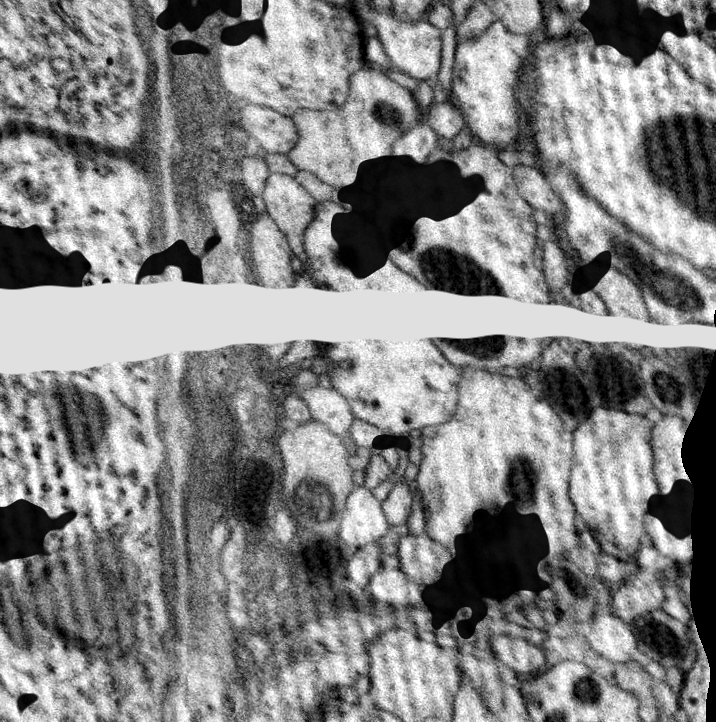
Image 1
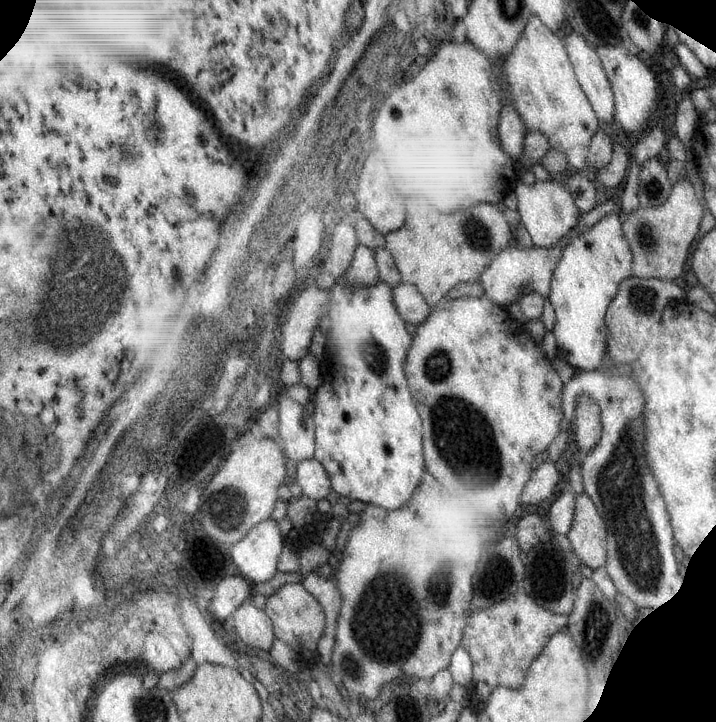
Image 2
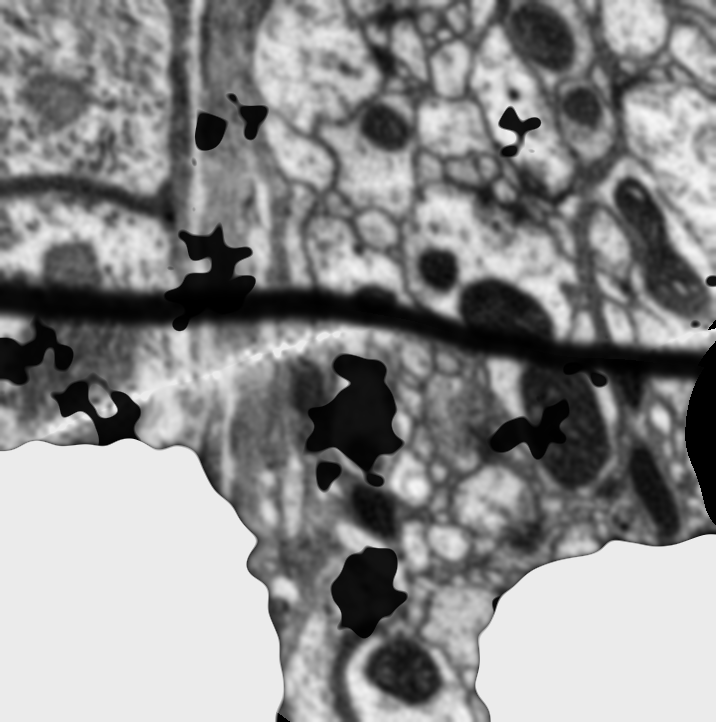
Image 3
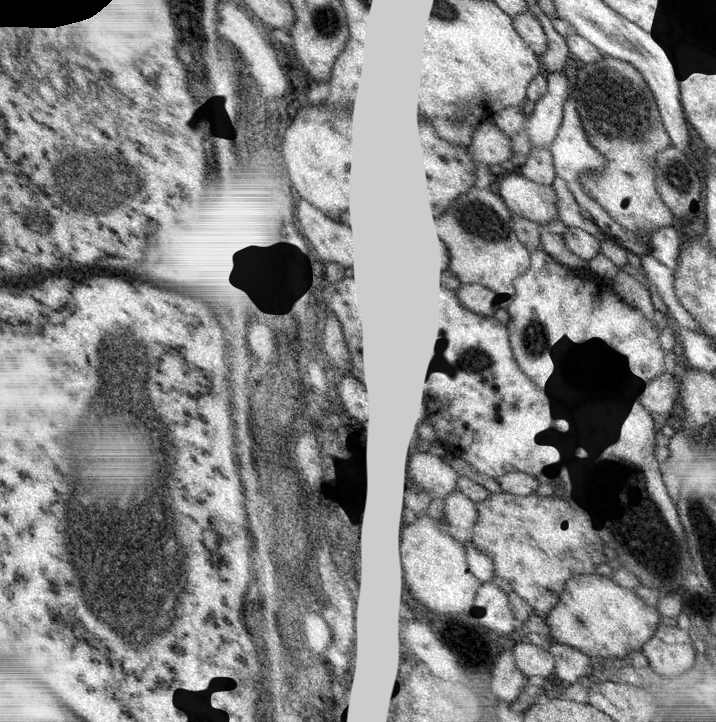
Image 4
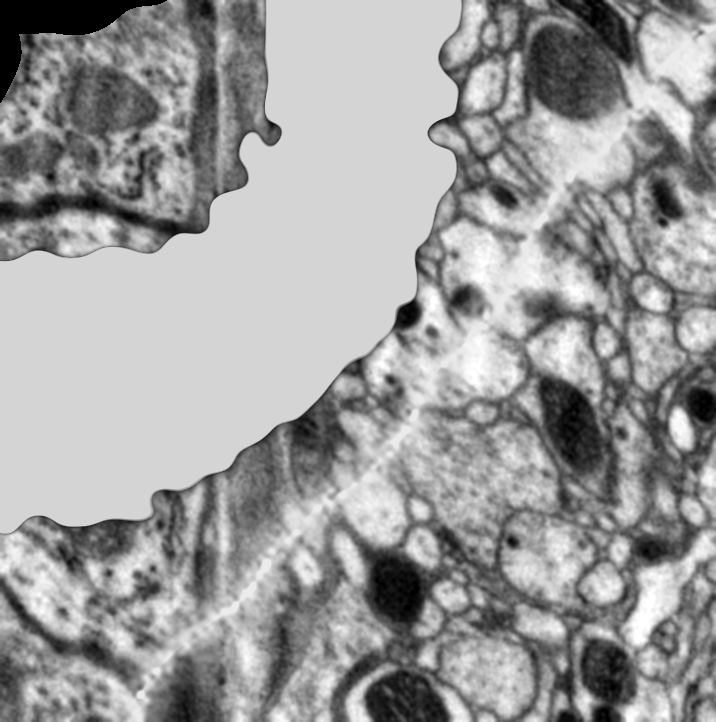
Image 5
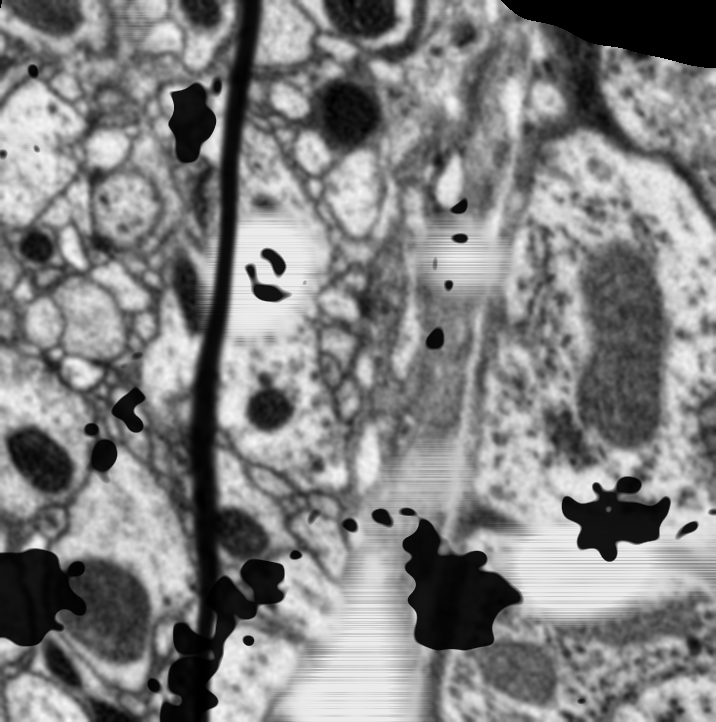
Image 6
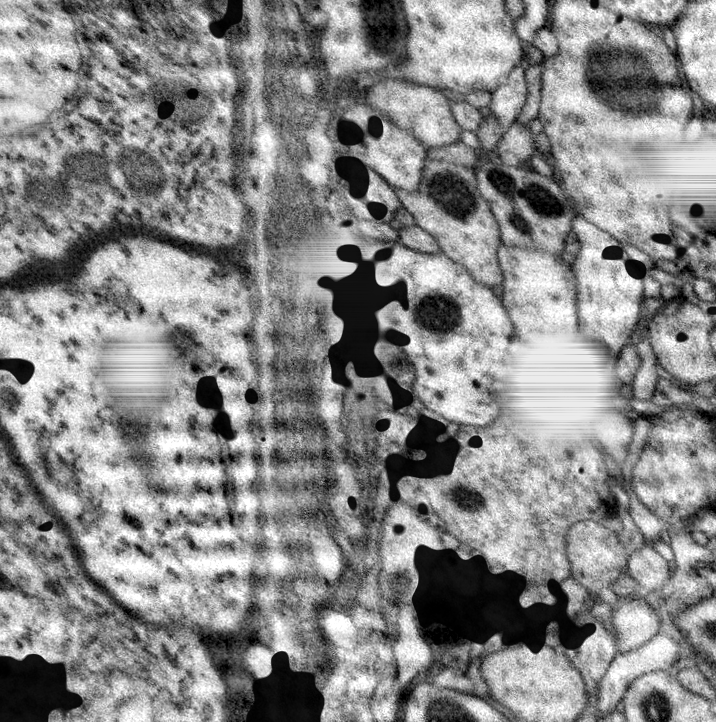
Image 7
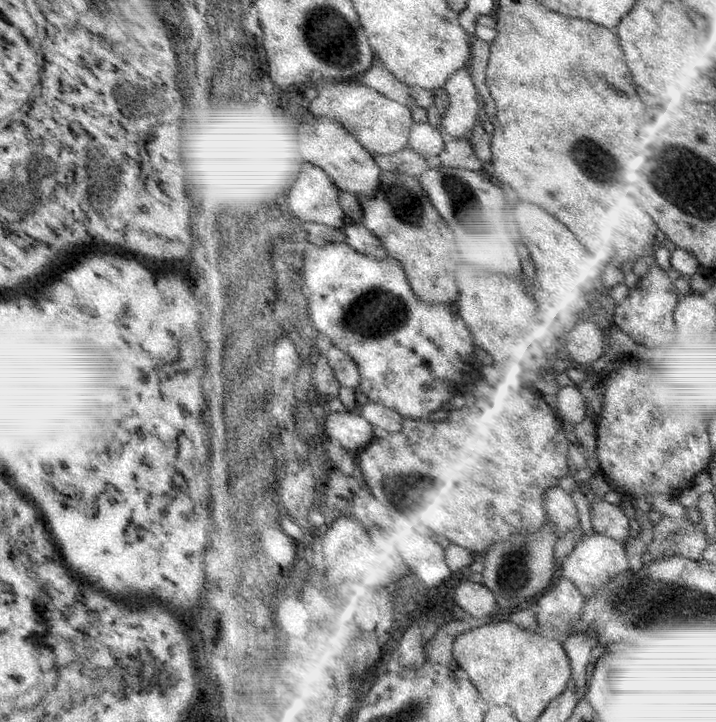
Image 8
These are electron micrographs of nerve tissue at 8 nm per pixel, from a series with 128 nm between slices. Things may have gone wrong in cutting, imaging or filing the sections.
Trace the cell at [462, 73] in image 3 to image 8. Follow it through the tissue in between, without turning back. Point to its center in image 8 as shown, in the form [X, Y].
[459, 153]

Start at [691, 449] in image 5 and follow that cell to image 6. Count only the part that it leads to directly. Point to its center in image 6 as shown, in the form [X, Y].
[72, 252]

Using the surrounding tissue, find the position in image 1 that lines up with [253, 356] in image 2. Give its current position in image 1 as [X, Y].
[249, 376]

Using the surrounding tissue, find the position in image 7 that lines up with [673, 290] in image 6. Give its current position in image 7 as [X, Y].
[100, 506]

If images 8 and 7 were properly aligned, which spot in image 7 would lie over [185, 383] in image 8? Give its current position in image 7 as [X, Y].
[236, 383]

